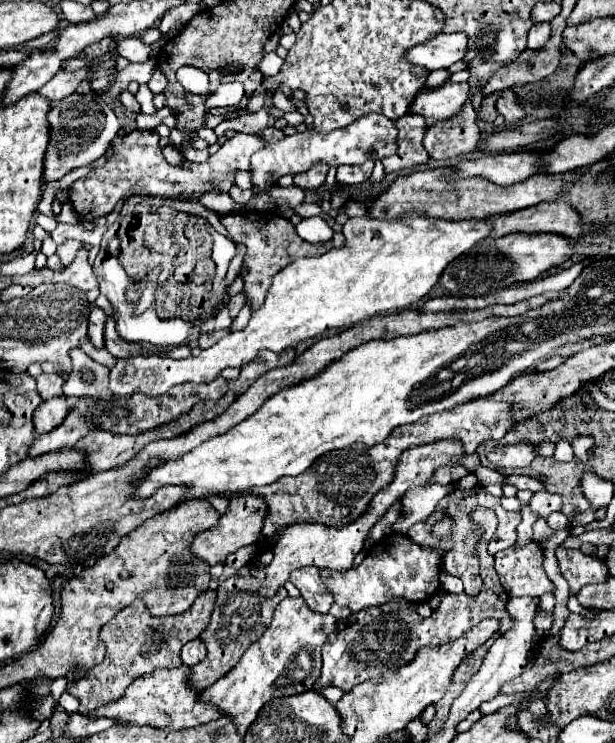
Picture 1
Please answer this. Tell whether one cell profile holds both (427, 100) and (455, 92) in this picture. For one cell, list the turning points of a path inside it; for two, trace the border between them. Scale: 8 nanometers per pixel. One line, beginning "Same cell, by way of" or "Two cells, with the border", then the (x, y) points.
Same cell, by way of (441, 94)

